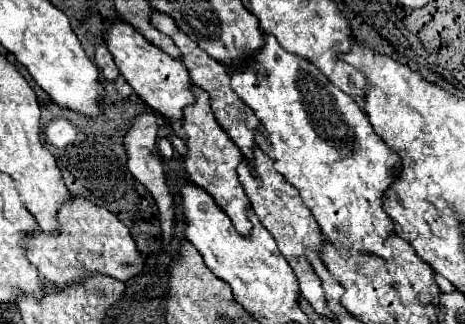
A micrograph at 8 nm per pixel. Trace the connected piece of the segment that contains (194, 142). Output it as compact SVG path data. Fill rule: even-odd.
M193 87L193 91L197 97L197 103L191 107L185 107L185 123L181 125L181 129L187 135L187 147L189 147L189 153L185 157L185 171L189 173L189 179L197 187L205 189L213 197L213 201L229 215L235 229L241 235L249 235L249 231L251 231L251 221L247 219L249 199L239 183L237 171L235 171L237 165L243 161L243 155L235 147L235 143L231 143L231 139L227 139L227 133L221 131L219 123L215 121L215 115L209 105L209 95L195 87Z

